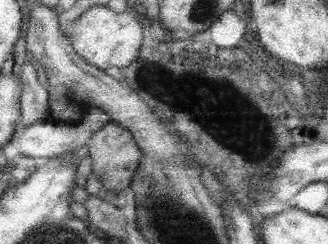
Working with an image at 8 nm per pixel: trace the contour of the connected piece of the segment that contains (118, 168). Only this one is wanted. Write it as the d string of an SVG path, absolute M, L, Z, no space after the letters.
M112 121L97 133L94 140L92 140L92 148L90 148L89 152L93 160L92 174L97 174L101 178L107 190L122 193L125 188L133 184L134 177L140 170L144 152L142 152L142 148L138 145L134 135L132 135L132 131L122 124Z

